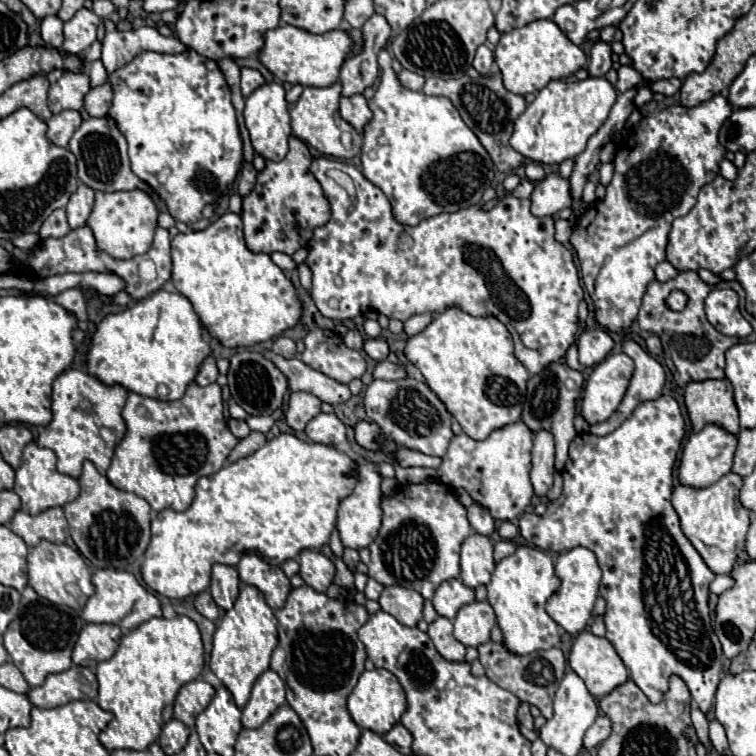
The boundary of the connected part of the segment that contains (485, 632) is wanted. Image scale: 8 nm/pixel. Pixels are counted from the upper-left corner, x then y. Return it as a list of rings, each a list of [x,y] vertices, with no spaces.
[[[474,602],[454,618],[454,638],[464,646],[480,646],[490,640],[490,630],[496,624],[494,610],[488,602]]]

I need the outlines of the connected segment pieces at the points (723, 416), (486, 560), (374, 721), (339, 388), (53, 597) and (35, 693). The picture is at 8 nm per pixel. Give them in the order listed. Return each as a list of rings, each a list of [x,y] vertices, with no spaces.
[[[726,378],[690,382],[684,388],[684,404],[690,416],[692,432],[700,432],[708,424],[716,424],[734,436],[740,432],[734,394]]]
[[[472,534],[464,540],[460,550],[460,568],[462,568],[462,582],[470,588],[480,584],[488,584],[494,572],[494,558],[492,558],[492,544],[490,538],[482,534]]]
[[[374,668],[370,672],[362,672],[362,676],[358,678],[358,684],[354,686],[346,704],[348,704],[348,712],[350,712],[352,720],[360,728],[372,730],[376,734],[386,734],[394,724],[400,722],[400,716],[406,710],[406,696],[394,674],[390,674],[388,670]]]
[[[266,350],[262,354],[264,354],[264,358],[272,360],[278,366],[278,370],[288,378],[290,390],[310,392],[328,404],[342,404],[352,396],[346,384],[340,384],[340,382],[328,378],[326,374],[306,366],[300,358],[282,358],[282,356],[274,354],[272,350]]]
[[[42,540],[38,546],[30,548],[28,552],[28,586],[42,598],[50,600],[52,604],[62,604],[74,610],[82,610],[86,600],[94,594],[94,586],[90,582],[90,570],[82,560],[80,552],[66,546],[66,544],[52,544]]]
[[[72,666],[66,672],[50,674],[42,686],[30,690],[28,698],[38,708],[56,708],[72,700],[96,700],[96,676],[84,666]]]

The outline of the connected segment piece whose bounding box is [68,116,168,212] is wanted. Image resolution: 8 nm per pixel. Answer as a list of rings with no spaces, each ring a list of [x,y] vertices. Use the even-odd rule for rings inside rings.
[[[108,116],[84,120],[82,126],[74,132],[68,148],[78,158],[78,178],[86,186],[90,186],[92,190],[100,190],[100,192],[144,190],[154,200],[154,204],[158,206],[160,212],[168,210],[166,204],[160,200],[160,196],[130,170],[130,160],[128,160],[128,152],[126,152],[126,138],[120,134],[120,130],[116,128],[114,120],[110,120]]]

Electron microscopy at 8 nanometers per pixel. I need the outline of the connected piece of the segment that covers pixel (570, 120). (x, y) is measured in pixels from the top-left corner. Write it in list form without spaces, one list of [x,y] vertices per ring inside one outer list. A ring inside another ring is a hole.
[[[586,78],[580,82],[552,80],[516,120],[510,146],[540,164],[560,164],[566,158],[576,158],[586,148],[588,138],[604,124],[614,102],[616,90],[606,78]]]

